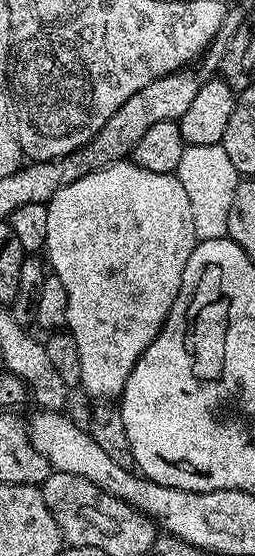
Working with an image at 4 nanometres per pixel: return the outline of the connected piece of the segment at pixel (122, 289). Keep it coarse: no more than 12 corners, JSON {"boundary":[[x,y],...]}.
{"boundary":[[114,162],[47,203],[79,386],[122,395],[195,243],[175,174]]}

